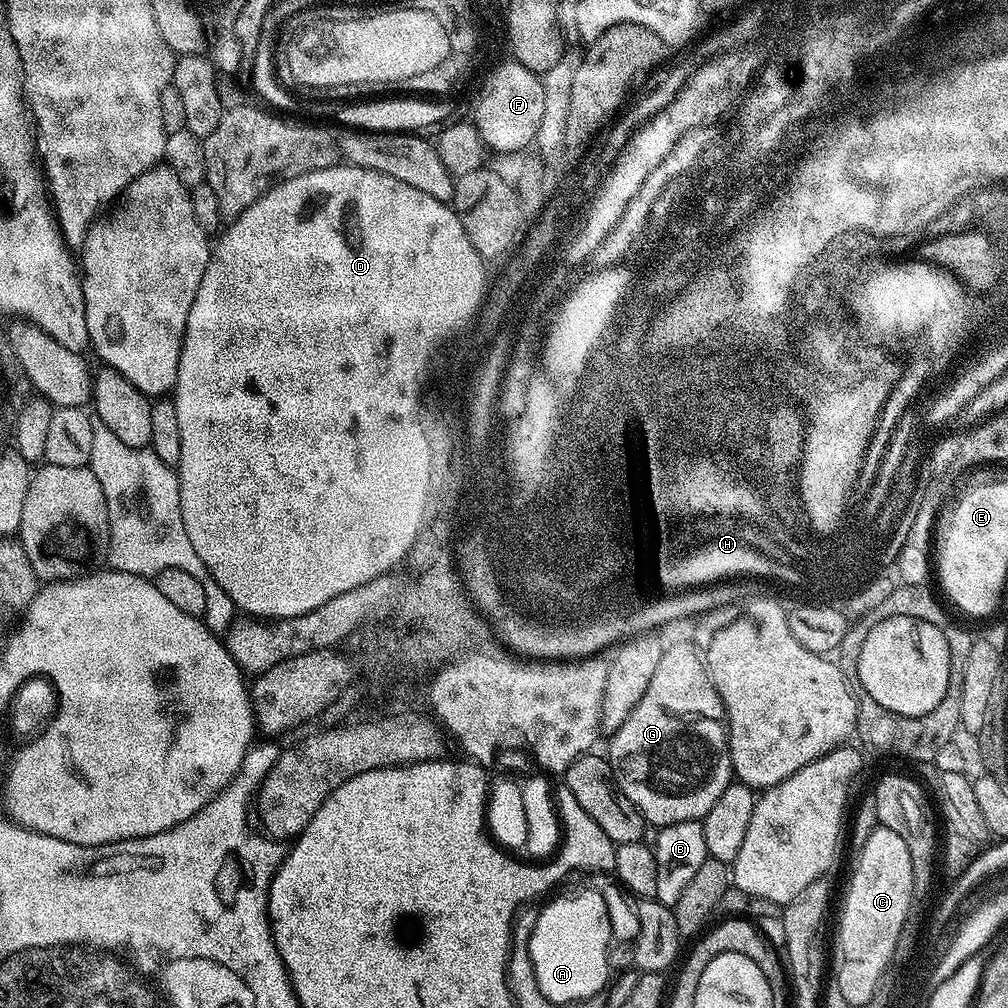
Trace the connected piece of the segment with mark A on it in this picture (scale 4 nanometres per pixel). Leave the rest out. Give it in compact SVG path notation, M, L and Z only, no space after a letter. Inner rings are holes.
M584 890L574 896L558 898L537 913L528 952L540 993L557 1006L575 1004L599 995L609 983L608 946L612 932L603 893Z

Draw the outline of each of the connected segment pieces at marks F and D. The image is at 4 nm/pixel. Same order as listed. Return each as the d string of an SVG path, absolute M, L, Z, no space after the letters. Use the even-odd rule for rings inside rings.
M511 66L496 69L489 76L491 91L487 100L483 104L474 104L474 123L478 134L484 140L485 149L523 153L533 143L542 122L544 81L535 72Z
M337 162L331 168L303 172L297 176L289 176L273 183L267 192L261 194L255 202L245 210L237 220L231 221L219 233L214 247L211 249L206 274L202 274L202 282L198 286L198 294L194 294L194 306L190 306L190 314L186 322L186 334L182 342L182 354L178 358L178 374L176 387L170 398L174 402L174 410L178 410L178 431L182 441L182 452L174 465L176 477L180 483L180 509L182 510L182 526L186 526L186 535L190 538L190 546L194 546L194 554L202 558L206 570L230 594L237 609L252 618L275 618L290 620L298 614L306 614L326 602L330 598L338 598L338 594L346 594L346 590L354 590L374 578L391 573L396 563L403 561L412 548L414 532L417 529L418 502L420 489L423 487L420 475L420 448L414 441L414 426L410 422L410 412L406 407L406 391L411 389L414 373L424 363L424 350L432 341L432 326L438 328L438 320L458 318L462 314L472 312L474 298L480 296L480 260L476 260L476 252L468 248L468 240L464 240L464 231L460 229L459 220L451 211L444 212L445 201L430 198L430 194L422 194L422 190L414 190L414 186L406 186L406 182L398 182L398 178L390 178L390 174L378 174L374 170L362 170L353 164Z

